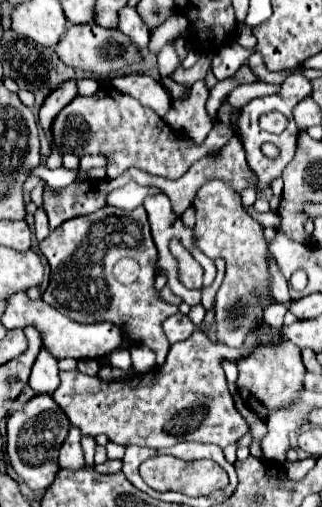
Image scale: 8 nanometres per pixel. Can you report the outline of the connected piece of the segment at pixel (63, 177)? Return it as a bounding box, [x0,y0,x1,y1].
[33,165,77,187]

